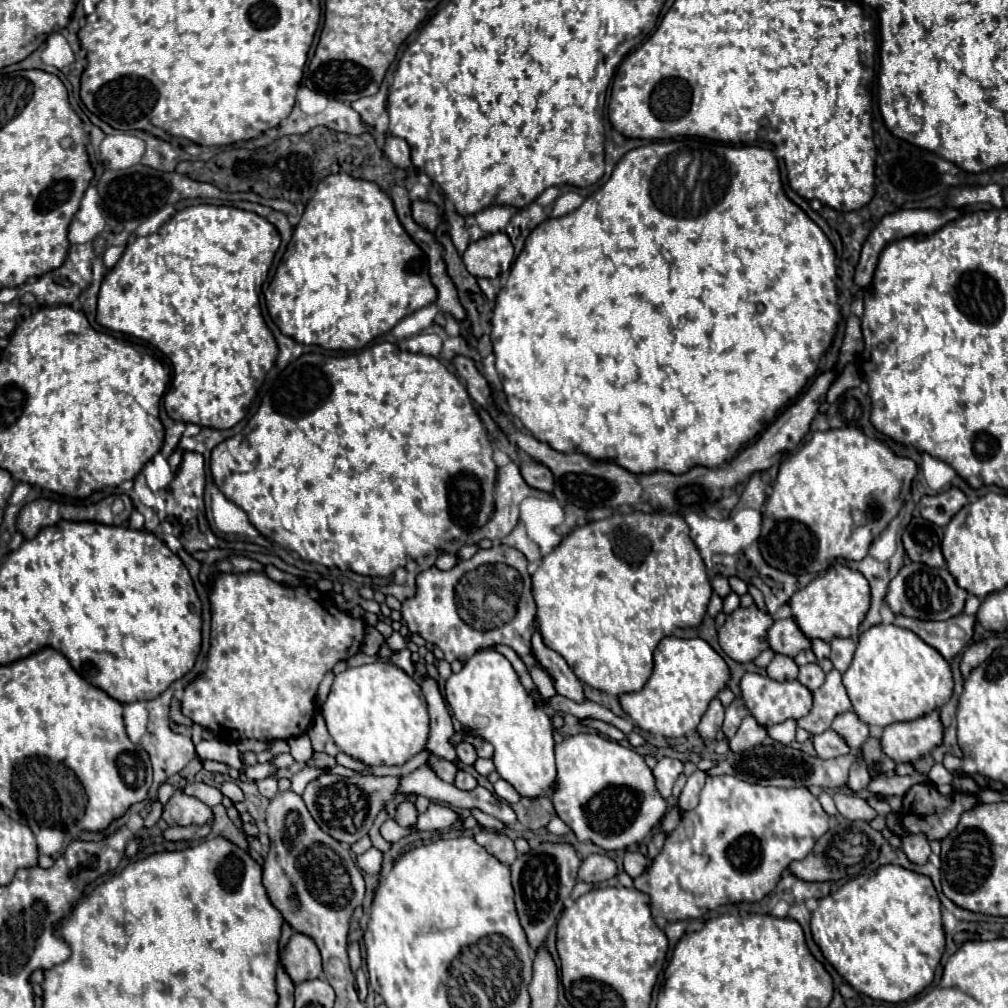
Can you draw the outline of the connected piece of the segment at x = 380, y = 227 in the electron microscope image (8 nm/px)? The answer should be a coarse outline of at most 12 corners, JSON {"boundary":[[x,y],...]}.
{"boundary":[[375,183],[317,185],[265,293],[283,335],[363,349],[431,305]]}

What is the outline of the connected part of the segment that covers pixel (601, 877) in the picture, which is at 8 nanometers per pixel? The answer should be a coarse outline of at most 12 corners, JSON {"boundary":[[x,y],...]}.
{"boundary":[[589,855],[579,879],[601,883],[617,875],[617,863],[607,855]]}

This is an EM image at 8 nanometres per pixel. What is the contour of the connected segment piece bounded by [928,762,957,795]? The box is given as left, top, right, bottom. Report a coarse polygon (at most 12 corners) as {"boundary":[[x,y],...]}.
{"boundary":[[936,762],[928,773],[942,795],[951,793],[957,772]]}

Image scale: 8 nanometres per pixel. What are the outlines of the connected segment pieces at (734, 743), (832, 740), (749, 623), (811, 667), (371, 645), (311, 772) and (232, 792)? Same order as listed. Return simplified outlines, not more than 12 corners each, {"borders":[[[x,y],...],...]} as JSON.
{"borders":[[[745,717],[735,737],[733,753],[753,749],[767,737],[765,727]],[[827,729],[813,737],[819,759],[847,755],[851,751]],[[739,607],[719,629],[733,661],[749,663],[769,647],[771,615]],[[817,663],[799,667],[797,681],[809,691],[823,685],[825,673]],[[367,627],[363,653],[375,655],[383,635],[375,627]],[[305,766],[291,778],[290,789],[302,795],[322,768]],[[227,781],[221,785],[221,793],[233,803],[243,801],[243,791],[237,783]]]}

